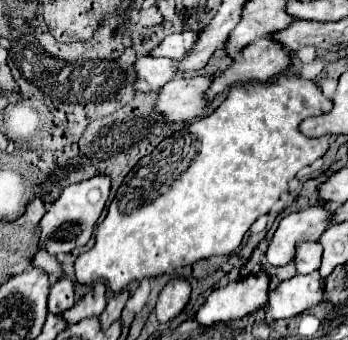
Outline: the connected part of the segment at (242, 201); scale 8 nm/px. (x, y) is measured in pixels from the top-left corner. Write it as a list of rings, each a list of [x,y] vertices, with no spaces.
[[[279,76],[279,80],[269,86],[233,86],[225,102],[215,108],[213,114],[165,138],[125,176],[109,204],[105,220],[97,226],[93,248],[79,254],[75,260],[77,282],[81,286],[103,282],[111,292],[121,292],[129,282],[163,276],[213,256],[229,256],[241,244],[251,224],[267,214],[281,192],[287,190],[289,180],[327,152],[331,138],[307,138],[299,132],[299,124],[309,116],[329,112],[331,106],[331,100],[321,94],[319,86],[305,78]]]

